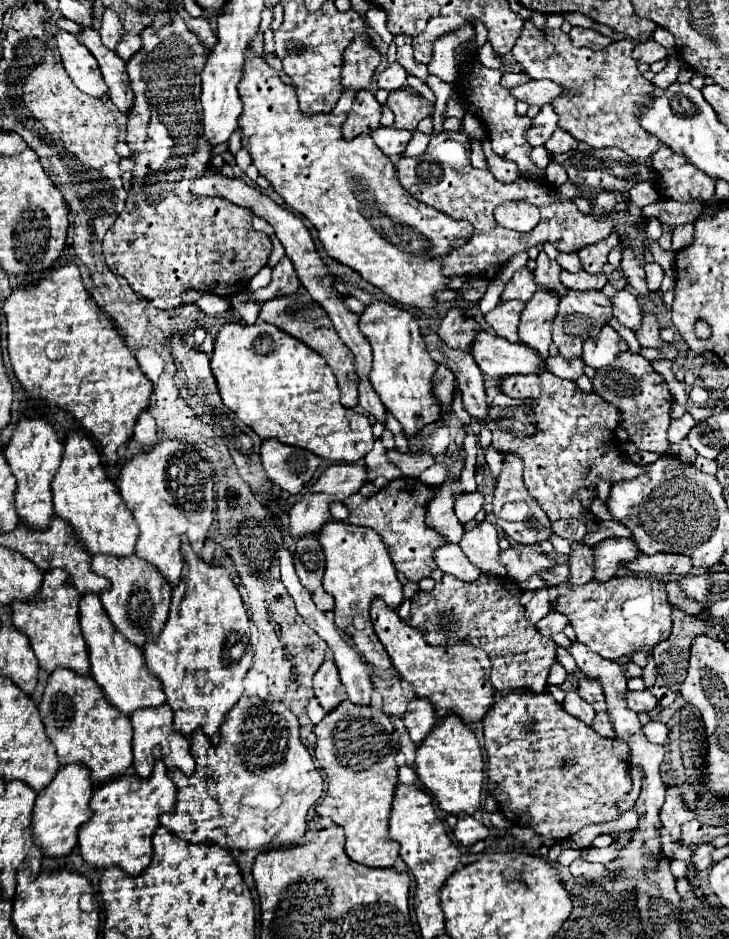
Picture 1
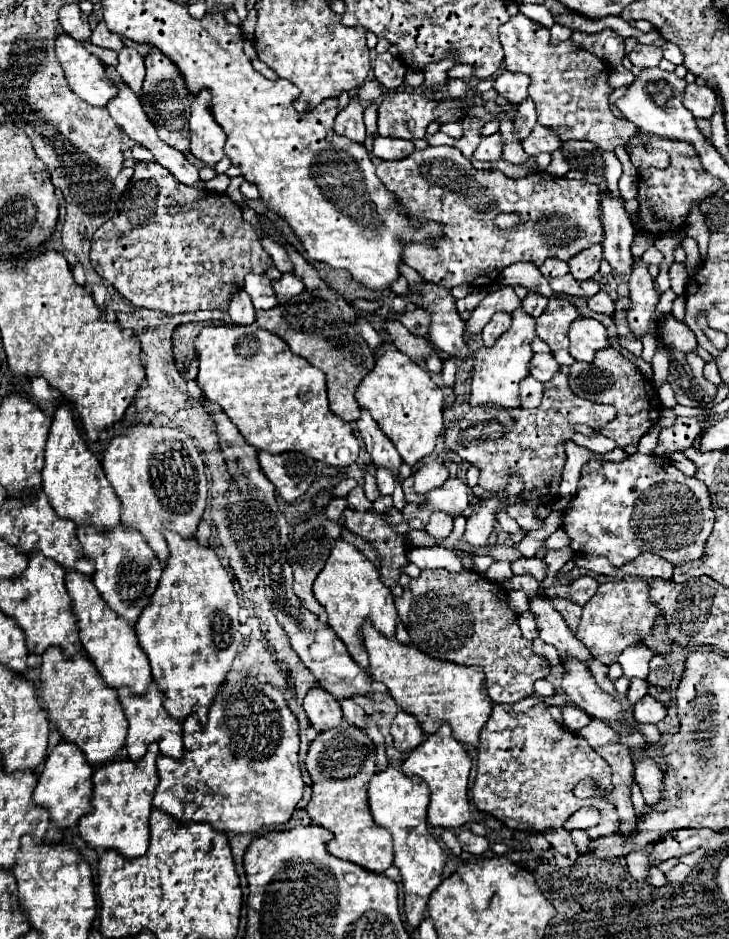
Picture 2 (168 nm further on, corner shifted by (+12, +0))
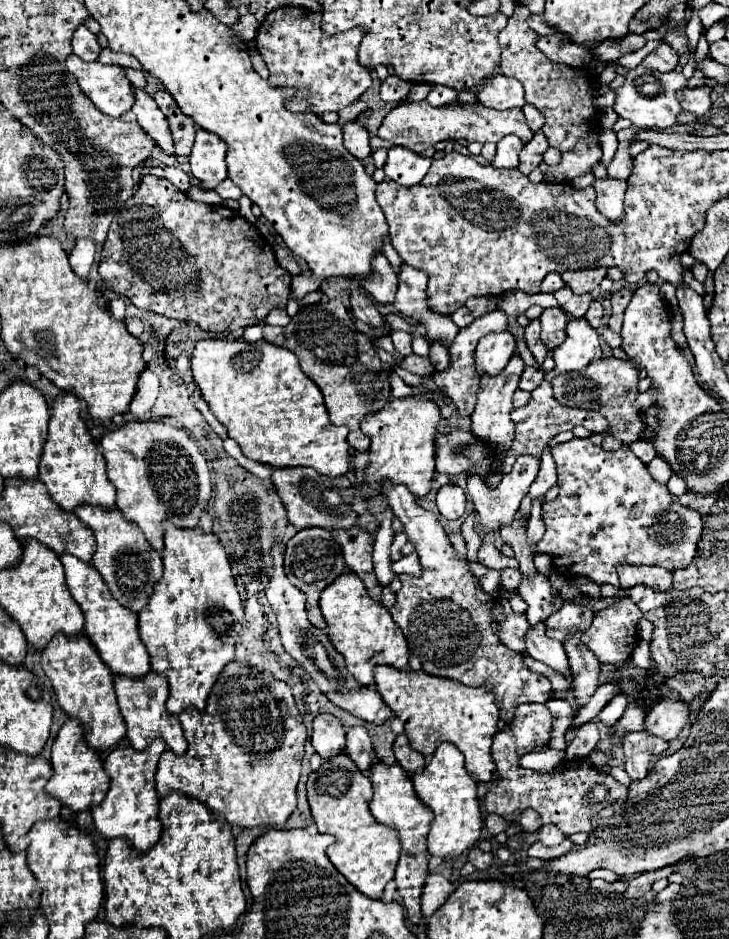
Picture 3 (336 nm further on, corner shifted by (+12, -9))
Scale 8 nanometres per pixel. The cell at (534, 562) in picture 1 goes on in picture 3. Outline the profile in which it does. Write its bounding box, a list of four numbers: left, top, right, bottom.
[478,544,518,570]

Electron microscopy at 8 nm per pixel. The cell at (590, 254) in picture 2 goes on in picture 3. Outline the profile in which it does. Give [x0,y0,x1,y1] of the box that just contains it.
[562,268,606,294]

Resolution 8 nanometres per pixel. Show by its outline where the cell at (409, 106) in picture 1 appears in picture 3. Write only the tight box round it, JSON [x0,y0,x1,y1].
[378,100,534,150]

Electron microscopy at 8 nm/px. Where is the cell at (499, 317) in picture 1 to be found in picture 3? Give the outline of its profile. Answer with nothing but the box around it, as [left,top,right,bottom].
[476,330,514,376]

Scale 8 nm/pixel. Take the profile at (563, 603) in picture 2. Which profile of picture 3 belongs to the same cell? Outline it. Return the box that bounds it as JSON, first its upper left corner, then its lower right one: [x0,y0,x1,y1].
[566,634,600,706]

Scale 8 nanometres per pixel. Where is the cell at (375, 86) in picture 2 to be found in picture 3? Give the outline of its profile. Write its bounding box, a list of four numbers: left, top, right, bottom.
[338,100,366,126]

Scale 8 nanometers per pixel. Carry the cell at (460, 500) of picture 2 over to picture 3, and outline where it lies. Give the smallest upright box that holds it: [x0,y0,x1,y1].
[436,484,466,520]

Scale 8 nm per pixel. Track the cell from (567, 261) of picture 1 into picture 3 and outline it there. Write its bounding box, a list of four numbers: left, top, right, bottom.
[540,272,566,292]

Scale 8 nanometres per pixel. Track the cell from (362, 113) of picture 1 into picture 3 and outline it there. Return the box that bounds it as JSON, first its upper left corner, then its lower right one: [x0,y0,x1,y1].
[342,122,370,160]

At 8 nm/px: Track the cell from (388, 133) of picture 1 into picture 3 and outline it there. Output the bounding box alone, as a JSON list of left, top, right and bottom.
[384,146,432,186]

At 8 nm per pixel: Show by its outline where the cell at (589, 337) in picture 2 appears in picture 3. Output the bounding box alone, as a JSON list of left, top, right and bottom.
[544,318,602,382]

